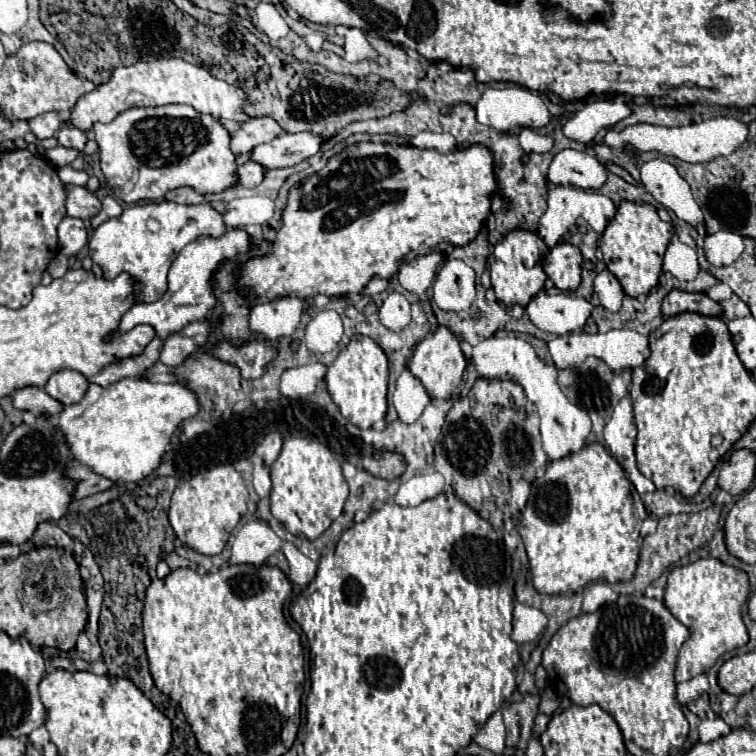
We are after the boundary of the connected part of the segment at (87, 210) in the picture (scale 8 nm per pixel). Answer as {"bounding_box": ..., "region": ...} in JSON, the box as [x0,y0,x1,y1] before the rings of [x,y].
{"bounding_box":[67,185,101,219],"region":[[[67,185],[69,197],[67,197],[67,215],[77,217],[77,219],[93,219],[101,211],[101,201],[97,195],[89,193],[85,187],[75,187]]]}

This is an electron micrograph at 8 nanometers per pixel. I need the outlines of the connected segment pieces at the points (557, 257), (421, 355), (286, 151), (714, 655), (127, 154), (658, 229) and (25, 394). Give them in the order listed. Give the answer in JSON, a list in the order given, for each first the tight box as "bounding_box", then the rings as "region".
[{"bounding_box":[545,243,581,291],"region":[[[559,243],[545,257],[545,273],[561,291],[575,291],[581,283],[581,251],[571,243]]]},{"bounding_box":[407,325,467,399],"region":[[[441,325],[441,327],[437,327],[435,333],[425,337],[417,345],[407,367],[417,379],[421,379],[421,383],[427,387],[427,391],[433,399],[447,399],[459,387],[459,383],[463,379],[463,373],[467,367],[467,357],[461,349],[461,339],[451,329]]]},{"bounding_box":[251,133,325,169],"region":[[[285,133],[269,143],[257,145],[251,153],[251,159],[267,169],[291,167],[315,155],[323,141],[325,137],[315,133]]]},{"bounding_box":[665,557,749,683],"region":[[[705,557],[695,563],[675,567],[667,577],[665,607],[691,631],[689,639],[683,643],[677,655],[675,681],[683,683],[695,675],[707,673],[715,661],[749,641],[747,629],[741,619],[741,607],[749,597],[749,579],[747,573],[729,565],[723,565],[717,559]]]},{"bounding_box":[91,105,237,201],"region":[[[161,105],[161,107],[131,107],[119,113],[111,123],[95,123],[91,127],[99,145],[99,159],[103,175],[113,191],[113,197],[135,201],[159,201],[167,191],[179,187],[193,187],[199,193],[221,193],[237,185],[237,155],[231,151],[231,133],[215,119],[195,111],[191,105]]]},{"bounding_box":[599,201,675,297],"region":[[[623,201],[617,207],[615,217],[609,221],[607,229],[601,235],[599,249],[607,269],[619,279],[623,291],[631,297],[647,295],[659,281],[665,249],[675,233],[675,227],[667,221],[661,221],[657,209],[647,203]]]},{"bounding_box":[11,387,63,415],"region":[[[39,387],[15,389],[11,399],[13,399],[13,407],[17,407],[21,411],[31,411],[33,415],[53,415],[53,413],[59,413],[63,409],[63,405],[59,401],[49,397]]]}]

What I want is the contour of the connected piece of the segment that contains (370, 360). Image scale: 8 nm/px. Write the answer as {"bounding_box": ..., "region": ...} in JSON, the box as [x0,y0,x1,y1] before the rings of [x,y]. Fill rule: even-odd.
{"bounding_box":[325,335,389,429],"region":[[[355,335],[349,345],[337,355],[337,359],[327,367],[325,383],[329,395],[339,407],[341,415],[349,419],[359,429],[369,429],[373,423],[385,419],[387,413],[387,379],[389,367],[383,349],[365,335]]]}

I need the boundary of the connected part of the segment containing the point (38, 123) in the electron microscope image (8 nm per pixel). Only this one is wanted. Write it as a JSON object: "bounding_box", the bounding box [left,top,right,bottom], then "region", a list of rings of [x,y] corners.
{"bounding_box":[29,111,61,139],"region":[[[57,111],[41,113],[41,115],[37,115],[37,117],[33,117],[33,119],[29,121],[29,127],[31,127],[31,131],[33,131],[39,139],[53,137],[53,135],[57,133],[57,129],[61,127],[59,113],[57,113]]]}

